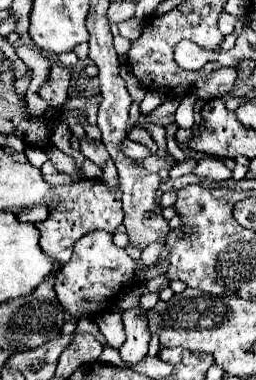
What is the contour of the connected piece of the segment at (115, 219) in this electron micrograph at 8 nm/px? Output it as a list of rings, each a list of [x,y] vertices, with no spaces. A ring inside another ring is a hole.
[[[81,179],[69,185],[57,185],[51,187],[51,193],[59,199],[57,207],[49,209],[49,217],[41,223],[37,223],[37,229],[41,233],[41,249],[65,265],[71,259],[73,243],[81,239],[85,233],[101,229],[107,233],[115,233],[115,229],[123,223],[123,209],[121,209],[121,191],[119,187],[109,189],[103,181],[95,179]]]

